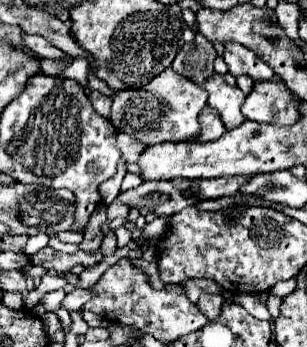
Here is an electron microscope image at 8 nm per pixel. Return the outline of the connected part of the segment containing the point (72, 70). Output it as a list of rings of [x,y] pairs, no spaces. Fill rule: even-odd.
[[[73,58],[73,62],[63,72],[63,78],[71,78],[87,88],[87,76],[89,76],[89,62],[85,58]]]

